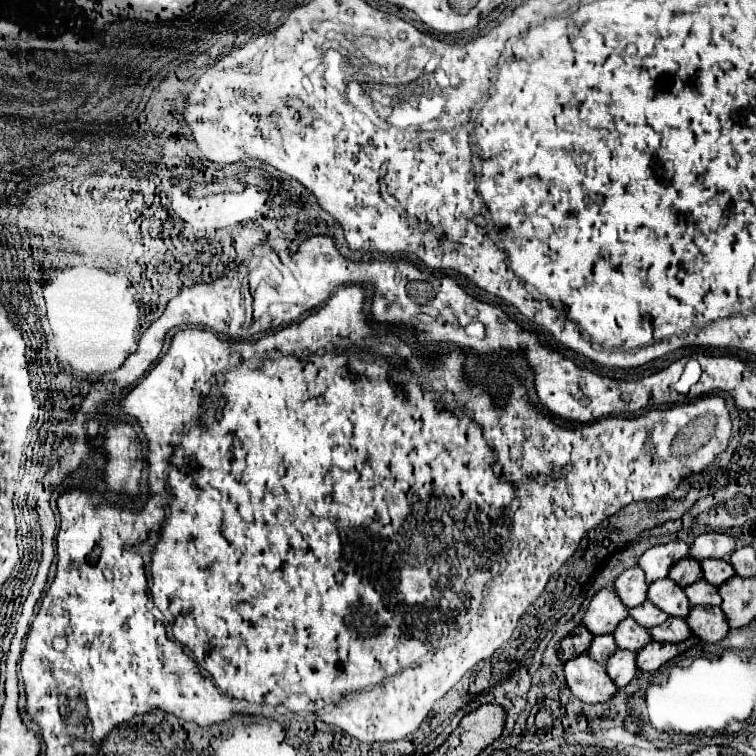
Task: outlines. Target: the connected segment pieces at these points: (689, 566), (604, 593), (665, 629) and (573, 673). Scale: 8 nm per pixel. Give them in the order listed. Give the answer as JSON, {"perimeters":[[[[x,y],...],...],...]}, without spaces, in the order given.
{"perimeters":[[[[681,559],[679,563],[675,563],[669,571],[669,577],[679,585],[679,587],[687,587],[693,585],[695,581],[703,579],[703,571],[701,571],[701,563],[695,559]]],[[[613,587],[601,589],[589,603],[589,609],[583,617],[583,625],[595,635],[603,633],[613,633],[615,625],[623,621],[623,617],[629,617],[627,607],[623,601],[619,601],[619,595],[615,593]]],[[[669,617],[663,625],[649,629],[649,633],[655,641],[665,641],[665,643],[681,643],[693,635],[687,621],[679,617]]],[[[579,655],[565,663],[565,679],[571,693],[583,703],[605,703],[619,689],[609,679],[605,667],[589,655]]]]}

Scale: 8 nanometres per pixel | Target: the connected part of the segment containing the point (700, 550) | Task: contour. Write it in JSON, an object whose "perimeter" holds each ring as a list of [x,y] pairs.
{"perimeter":[[[703,533],[691,545],[691,557],[695,559],[723,559],[737,549],[737,539],[723,533]]]}

